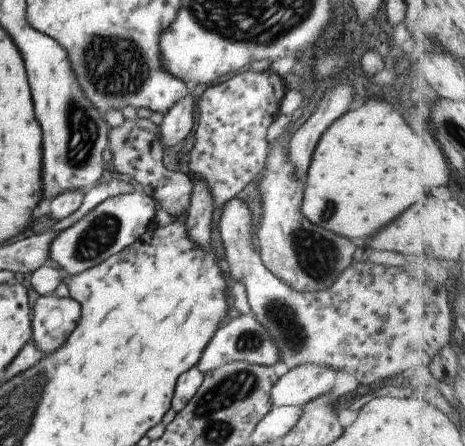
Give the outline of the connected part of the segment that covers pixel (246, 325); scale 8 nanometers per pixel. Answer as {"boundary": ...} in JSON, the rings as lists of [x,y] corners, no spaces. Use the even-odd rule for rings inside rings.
{"boundary":[[[252,313],[239,316],[229,321],[227,325],[219,327],[215,331],[215,335],[211,337],[211,341],[207,343],[207,347],[203,349],[203,353],[201,353],[201,357],[195,366],[201,373],[206,374],[213,369],[217,369],[217,367],[223,367],[227,363],[239,360],[269,367],[279,362],[277,345],[273,343],[267,329],[255,319]]]}

